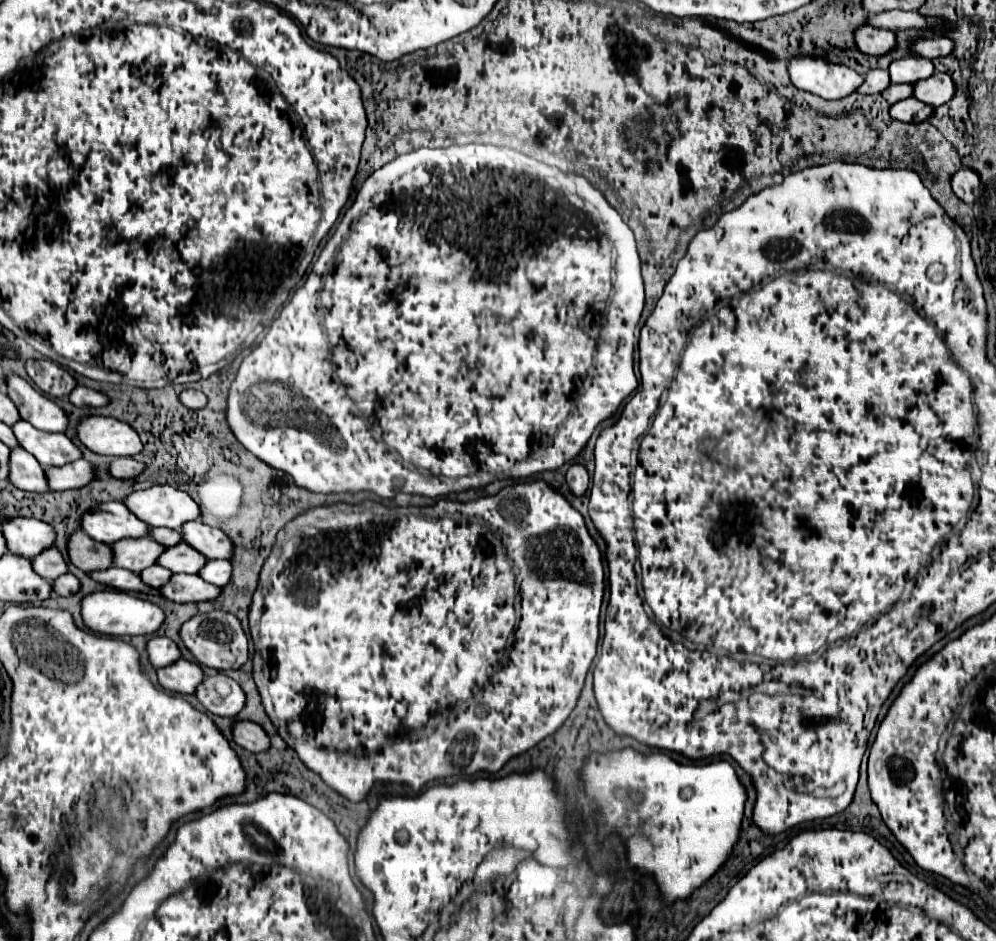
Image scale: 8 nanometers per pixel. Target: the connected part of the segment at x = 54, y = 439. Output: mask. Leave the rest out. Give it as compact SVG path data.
M20 420L10 426L20 446L30 452L44 468L46 466L62 466L68 462L74 462L82 456L80 446L76 446L68 436L64 434L50 434L40 432L32 424Z

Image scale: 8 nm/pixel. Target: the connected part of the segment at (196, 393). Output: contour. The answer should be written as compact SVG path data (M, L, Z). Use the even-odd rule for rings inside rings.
M188 388L188 390L184 390L184 392L180 394L180 402L182 402L186 408L190 408L190 406L206 406L206 396L204 396L200 390Z

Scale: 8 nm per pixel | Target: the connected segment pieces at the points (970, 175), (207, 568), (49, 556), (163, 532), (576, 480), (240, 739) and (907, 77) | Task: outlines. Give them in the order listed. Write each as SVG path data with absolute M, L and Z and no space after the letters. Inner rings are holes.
M962 168L952 176L952 192L966 204L974 202L974 188L980 186L980 178L974 170Z
M208 560L198 574L202 580L206 580L214 586L224 586L230 580L232 566L228 560Z
M56 548L42 550L42 552L36 554L30 562L32 562L32 570L34 570L38 576L42 576L44 580L48 580L48 582L52 582L56 576L68 572L66 562L64 562L62 554L60 554Z
M150 528L150 536L158 542L158 544L162 544L162 546L174 546L176 542L180 542L182 538L180 538L180 532L176 532L176 530L170 530L170 528Z
M574 462L568 472L566 472L566 482L570 486L570 490L576 494L576 496L582 496L588 488L588 482L590 482L590 476L588 476L588 470L584 464L578 464Z
M248 720L232 722L232 740L250 752L264 752L270 746L270 740L264 730L256 722Z
M904 56L900 60L890 62L890 66L888 66L888 74L894 84L898 84L898 82L912 84L916 80L932 76L932 72L934 72L932 60L918 58L918 56Z

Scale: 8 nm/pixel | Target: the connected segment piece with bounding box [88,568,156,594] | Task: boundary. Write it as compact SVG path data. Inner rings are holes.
M106 568L106 570L94 570L88 574L92 580L100 582L100 584L106 584L110 588L116 588L116 590L124 590L124 592L132 592L132 590L138 590L138 592L150 592L150 594L156 594L156 590L148 590L148 586L144 586L140 582L140 576L138 574L132 574L128 570L120 570L120 568Z

